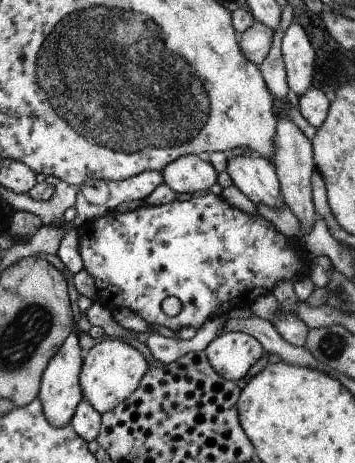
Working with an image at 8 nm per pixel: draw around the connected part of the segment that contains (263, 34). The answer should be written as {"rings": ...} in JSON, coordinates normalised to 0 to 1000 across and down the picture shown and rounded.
{"rings":[[[718,45],[690,69],[673,73],[673,99],[696,130],[730,143],[763,108],[772,65]]]}

